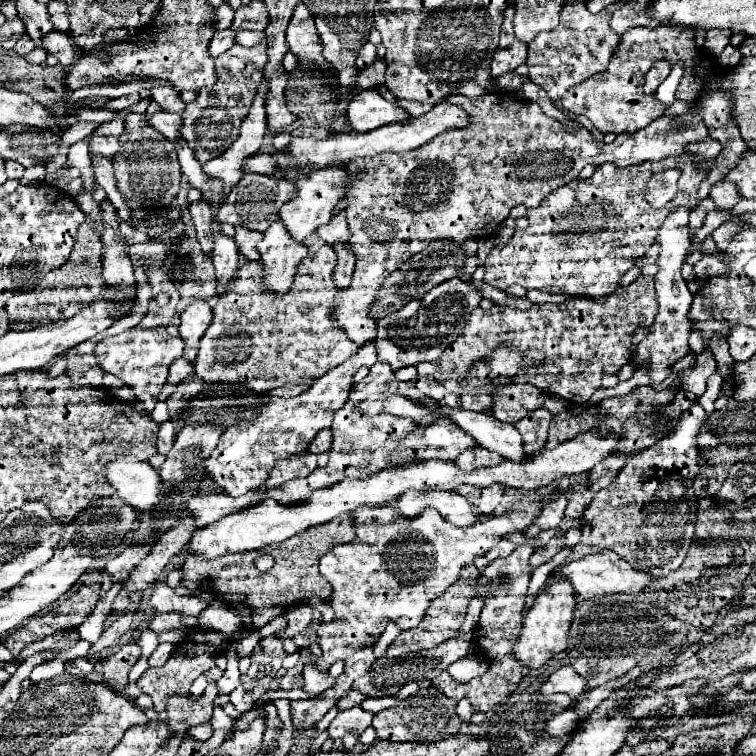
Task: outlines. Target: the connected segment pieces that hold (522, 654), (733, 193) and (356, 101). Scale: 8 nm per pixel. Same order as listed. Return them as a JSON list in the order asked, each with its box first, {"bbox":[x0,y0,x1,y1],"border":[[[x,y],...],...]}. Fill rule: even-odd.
[{"bbox":[514,578,574,668],"border":[[[560,578],[558,582],[544,586],[536,596],[528,610],[522,612],[522,630],[514,644],[514,654],[528,668],[538,668],[558,652],[568,646],[568,628],[574,620],[574,588],[568,578]]]},{"bbox":[710,180,742,210],"border":[[[722,180],[712,184],[710,188],[710,196],[716,202],[716,210],[730,210],[734,208],[734,204],[738,204],[742,200],[742,196],[738,196],[738,188],[734,188],[734,184],[728,184],[730,180]]]},{"bbox":[346,88,410,132],"border":[[[374,88],[356,92],[346,110],[346,120],[354,132],[370,132],[378,126],[402,122],[408,118],[410,114],[404,108],[386,102]]]}]

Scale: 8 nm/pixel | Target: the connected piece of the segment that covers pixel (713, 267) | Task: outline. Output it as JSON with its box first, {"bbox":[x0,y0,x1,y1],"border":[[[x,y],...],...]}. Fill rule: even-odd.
{"bbox":[694,254,728,278],"border":[[[706,254],[700,262],[694,264],[694,274],[700,278],[710,278],[714,274],[726,274],[726,272],[728,272],[728,266],[720,264],[720,258],[712,254]]]}

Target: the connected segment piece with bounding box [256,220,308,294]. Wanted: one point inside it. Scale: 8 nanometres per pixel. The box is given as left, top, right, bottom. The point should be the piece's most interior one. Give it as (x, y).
(280, 253)

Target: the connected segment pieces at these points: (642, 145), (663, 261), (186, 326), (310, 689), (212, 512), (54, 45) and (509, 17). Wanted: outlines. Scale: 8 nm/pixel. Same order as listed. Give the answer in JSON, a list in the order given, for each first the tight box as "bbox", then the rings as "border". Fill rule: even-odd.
[{"bbox":[334,94,716,346],"border":[[[452,94],[448,100],[460,106],[468,116],[470,124],[466,128],[454,128],[438,134],[434,140],[426,142],[418,150],[410,152],[382,152],[372,158],[350,160],[350,172],[362,170],[364,176],[354,180],[350,192],[346,196],[346,220],[350,228],[350,242],[356,254],[356,268],[352,274],[352,284],[342,290],[342,294],[334,300],[334,316],[336,326],[344,328],[348,338],[362,346],[368,340],[374,340],[376,322],[370,316],[370,306],[374,304],[374,296],[380,290],[382,282],[400,268],[402,262],[418,254],[426,248],[428,240],[436,238],[452,238],[456,242],[464,242],[468,238],[486,238],[492,234],[510,214],[510,210],[518,204],[528,208],[538,206],[546,194],[556,190],[558,186],[568,184],[570,180],[578,178],[580,170],[586,164],[604,164],[612,162],[618,168],[626,168],[632,164],[640,164],[646,160],[664,160],[668,156],[680,158],[688,156],[700,172],[710,172],[716,164],[716,158],[704,158],[700,154],[692,154],[686,150],[692,142],[702,142],[708,138],[708,128],[702,122],[700,112],[694,108],[682,116],[660,116],[642,132],[634,134],[620,134],[612,144],[596,142],[586,128],[578,128],[576,132],[566,132],[562,124],[554,118],[548,118],[536,102],[530,100],[516,100],[510,97],[492,102],[488,96],[480,96],[476,100]],[[672,122],[682,122],[682,128],[676,128]]]},{"bbox":[636,206,692,384],"border":[[[680,206],[674,214],[668,214],[668,218],[664,220],[664,224],[658,230],[656,240],[660,242],[662,250],[658,256],[658,274],[654,276],[654,284],[656,284],[656,296],[658,296],[658,316],[652,324],[652,332],[646,340],[642,340],[638,344],[636,350],[636,366],[642,366],[644,362],[650,364],[650,376],[656,384],[660,384],[666,376],[668,376],[668,368],[682,356],[686,356],[690,352],[688,346],[688,336],[690,336],[690,320],[688,320],[688,310],[692,304],[692,294],[686,288],[686,282],[680,274],[680,268],[684,264],[684,256],[688,252],[690,246],[690,226],[688,226],[688,208]]]},{"bbox":[180,302,212,360],"border":[[[194,302],[190,304],[182,314],[180,314],[180,338],[184,340],[186,348],[184,348],[184,358],[186,360],[194,360],[196,352],[198,352],[198,340],[202,338],[202,334],[206,332],[206,328],[210,326],[212,320],[212,310],[208,302]]]},{"bbox":[304,664,334,696],"border":[[[306,664],[304,666],[304,690],[310,694],[310,696],[316,696],[320,692],[324,692],[326,688],[330,688],[334,684],[334,678],[330,678],[328,672],[320,672],[314,664]]]},{"bbox":[184,490,258,528],"border":[[[250,490],[248,494],[244,494],[240,498],[232,498],[228,494],[198,494],[186,504],[184,514],[192,512],[196,516],[196,528],[202,528],[206,524],[212,524],[212,522],[228,516],[230,512],[236,512],[236,510],[252,504],[254,500],[258,500],[254,490]]]},{"bbox":[44,30,76,68],"border":[[[54,30],[54,34],[50,34],[50,38],[44,40],[44,48],[46,48],[50,54],[54,54],[64,68],[70,68],[70,66],[74,64],[76,46],[74,46],[70,34],[64,34],[64,32]]]},{"bbox":[501,3,516,42],"border":[[[512,3],[504,11],[504,18],[501,24],[501,32],[508,34],[510,37],[513,37],[513,42],[516,39],[513,29],[514,14],[515,14],[515,5],[514,3]]]}]

